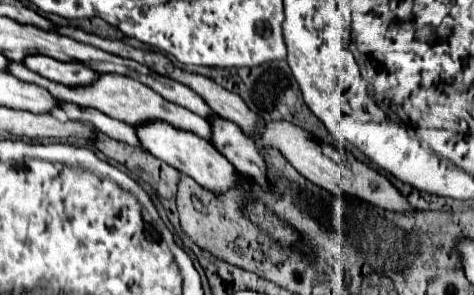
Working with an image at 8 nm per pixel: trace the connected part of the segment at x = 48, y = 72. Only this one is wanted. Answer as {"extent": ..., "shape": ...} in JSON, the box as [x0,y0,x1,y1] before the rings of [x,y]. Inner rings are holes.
{"extent":[23,54,97,86],"shape":[[[43,54],[25,56],[23,64],[29,70],[41,74],[43,78],[49,78],[49,80],[65,84],[65,86],[85,86],[97,78],[97,72],[93,72],[91,68],[85,68],[79,62],[59,62],[49,56],[43,56]]]}

